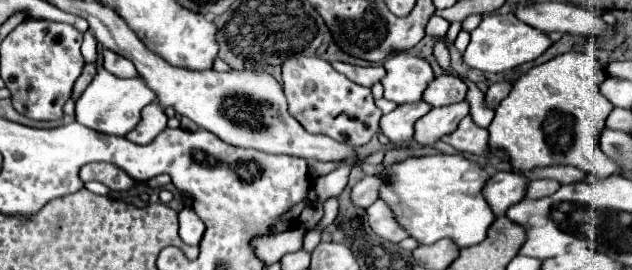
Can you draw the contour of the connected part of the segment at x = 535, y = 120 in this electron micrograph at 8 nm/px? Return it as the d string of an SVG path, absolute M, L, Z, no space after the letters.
M582 52L556 56L520 76L514 82L512 92L500 102L496 116L488 126L488 146L508 154L512 172L524 174L544 166L574 166L598 178L616 172L616 164L600 150L600 134L606 116L614 108L600 92L600 82L606 74L598 68L594 78L586 78L582 72L586 64L588 56Z

